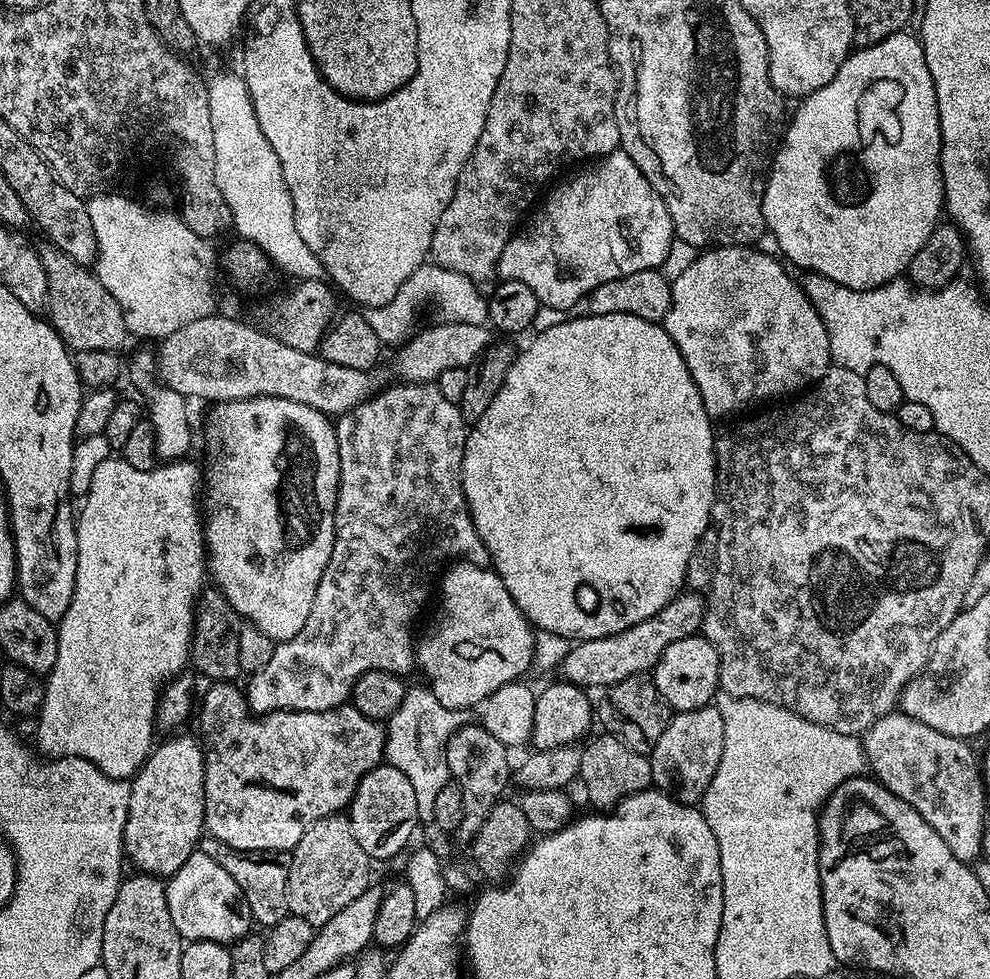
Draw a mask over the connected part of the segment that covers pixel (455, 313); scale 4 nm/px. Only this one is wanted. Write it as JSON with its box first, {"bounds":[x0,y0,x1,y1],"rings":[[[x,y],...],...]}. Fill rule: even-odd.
{"bounds":[364,262,488,345],"rings":[[[425,262],[402,282],[398,294],[390,298],[386,306],[369,308],[364,312],[366,322],[370,322],[370,327],[374,329],[374,334],[378,334],[381,345],[399,345],[408,339],[413,331],[412,323],[416,320],[416,311],[420,304],[428,304],[433,300],[436,308],[441,312],[443,319],[447,322],[470,322],[471,324],[488,324],[488,296],[480,293],[481,285],[475,280],[466,278],[466,274],[451,272],[441,268],[435,262]]]}

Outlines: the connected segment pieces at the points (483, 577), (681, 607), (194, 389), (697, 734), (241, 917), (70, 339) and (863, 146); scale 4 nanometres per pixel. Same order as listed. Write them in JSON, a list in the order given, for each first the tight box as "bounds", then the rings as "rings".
[{"bounds":[415,562,536,710],"rings":[[[467,562],[453,563],[443,573],[438,592],[439,588],[440,609],[436,612],[436,625],[429,630],[428,636],[421,640],[419,637],[415,645],[416,662],[419,671],[424,671],[424,676],[428,679],[424,679],[427,687],[431,688],[443,706],[471,710],[475,704],[476,707],[483,705],[502,686],[519,681],[523,677],[520,675],[528,667],[533,667],[536,658],[536,632],[522,610],[518,610],[514,598],[510,598],[510,590],[506,590],[502,578],[491,567],[483,568]]]},{"bounds":[558,590,705,690],"rings":[[[688,590],[641,624],[635,624],[606,638],[583,639],[573,643],[566,658],[558,666],[558,672],[564,675],[561,677],[567,683],[577,684],[585,690],[607,690],[631,676],[651,673],[662,658],[666,646],[670,646],[670,642],[678,642],[678,638],[695,636],[703,629],[705,603],[705,597],[701,593]]]},{"bounds":[158,314,373,418],"rings":[[[213,314],[206,318],[198,318],[198,322],[190,322],[190,326],[182,326],[174,334],[164,337],[158,348],[158,373],[163,387],[178,390],[185,398],[197,396],[200,400],[211,402],[227,402],[230,400],[253,400],[256,396],[277,396],[294,402],[302,402],[306,406],[314,406],[319,412],[325,412],[330,418],[344,416],[354,406],[358,406],[373,395],[371,371],[350,370],[350,366],[338,366],[325,360],[316,352],[294,350],[294,346],[286,346],[286,342],[278,342],[270,334],[261,332],[251,323],[243,324],[232,316]]]},{"bounds":[650,707,724,805],"rings":[[[719,707],[676,712],[669,719],[666,730],[662,730],[662,738],[658,738],[658,742],[650,749],[653,785],[659,791],[668,793],[673,800],[699,805],[714,778],[714,770],[718,770],[723,741],[724,727]]]},{"bounds":[166,851,254,945],"rings":[[[194,851],[190,858],[166,880],[166,902],[170,906],[170,918],[174,918],[174,926],[178,930],[180,939],[185,942],[194,940],[213,940],[219,944],[231,945],[253,931],[254,921],[252,911],[234,878],[210,858],[210,854],[202,851]]]},{"bounds":[38,242,130,353],"rings":[[[44,242],[44,245],[39,245],[38,251],[48,283],[46,312],[60,339],[76,352],[106,350],[119,353],[120,347],[130,340],[130,333],[122,306],[118,306],[114,294],[102,286],[89,265],[74,262],[74,258],[67,256],[55,244]]]},{"bounds":[764,30,946,290],"rings":[[[901,30],[874,46],[853,51],[846,58],[846,62],[842,62],[838,74],[834,74],[834,78],[830,78],[830,82],[822,86],[822,90],[814,90],[810,95],[803,97],[799,104],[800,109],[793,116],[791,113],[790,121],[783,129],[782,146],[777,147],[774,153],[774,163],[768,173],[768,182],[764,186],[764,222],[767,231],[778,242],[780,256],[789,265],[797,264],[798,267],[804,268],[805,273],[817,272],[819,276],[825,276],[839,284],[848,284],[850,290],[870,290],[897,279],[901,274],[907,273],[914,254],[918,254],[918,250],[926,246],[926,238],[930,238],[937,224],[941,223],[942,213],[946,208],[944,179],[940,169],[938,98],[932,75],[926,66],[926,54],[919,39]]]}]

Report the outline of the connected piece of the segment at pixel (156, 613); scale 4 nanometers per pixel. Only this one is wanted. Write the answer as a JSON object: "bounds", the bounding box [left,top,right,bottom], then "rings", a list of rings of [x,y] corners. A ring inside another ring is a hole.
{"bounds":[35,458,206,780],"rings":[[[123,458],[104,460],[92,472],[92,485],[88,488],[88,497],[84,500],[84,509],[79,509],[76,520],[76,585],[70,598],[66,614],[58,622],[58,658],[54,666],[46,673],[44,701],[35,717],[35,747],[45,752],[48,758],[76,758],[87,748],[100,748],[98,767],[115,780],[128,780],[140,771],[148,759],[153,747],[152,732],[157,731],[156,705],[158,690],[168,681],[181,675],[190,660],[194,639],[194,617],[198,611],[198,597],[206,584],[206,549],[204,546],[204,525],[202,523],[202,504],[198,497],[202,492],[202,468],[191,464],[191,459],[181,458],[175,462],[164,462],[147,472],[134,470]]]}

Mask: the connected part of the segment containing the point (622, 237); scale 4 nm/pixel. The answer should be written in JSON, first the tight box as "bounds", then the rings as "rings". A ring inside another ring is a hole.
{"bounds":[496,150,674,310],"rings":[[[617,150],[597,159],[591,166],[581,168],[584,169],[577,176],[562,181],[549,194],[548,201],[541,206],[540,213],[525,232],[517,231],[512,240],[506,242],[506,250],[502,250],[502,258],[496,263],[496,276],[500,280],[526,282],[541,304],[565,310],[574,306],[574,302],[587,298],[594,289],[602,286],[602,282],[638,270],[659,269],[674,239],[670,210],[666,208],[663,196],[644,177],[630,154]]]}

